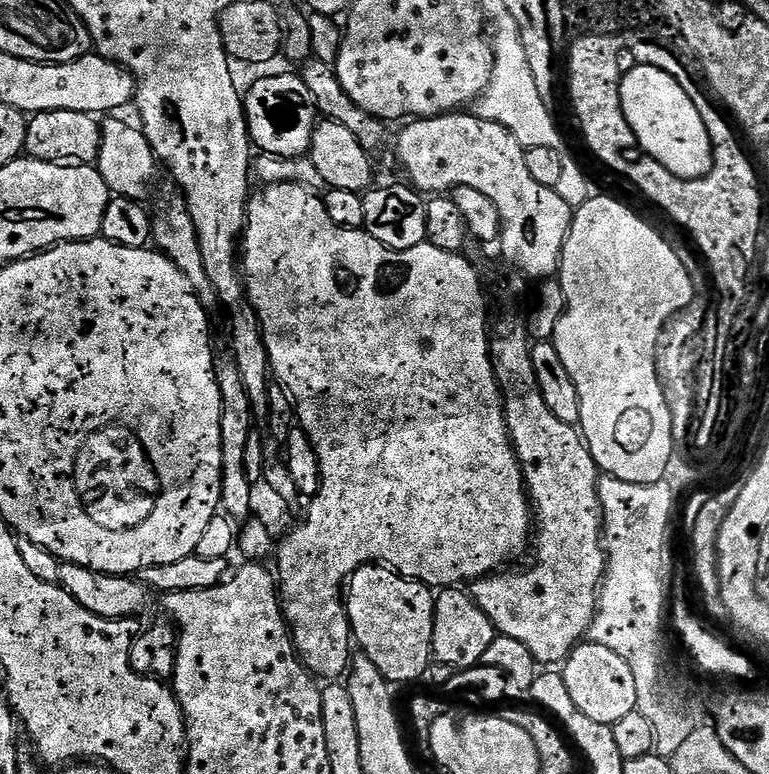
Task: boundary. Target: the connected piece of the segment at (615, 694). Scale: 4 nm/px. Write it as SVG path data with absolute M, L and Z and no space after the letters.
M591 642L577 644L562 665L562 675L570 698L574 698L574 706L594 722L613 725L626 718L626 714L637 711L638 686L634 686L634 670L630 670L614 650L606 650L606 646Z

